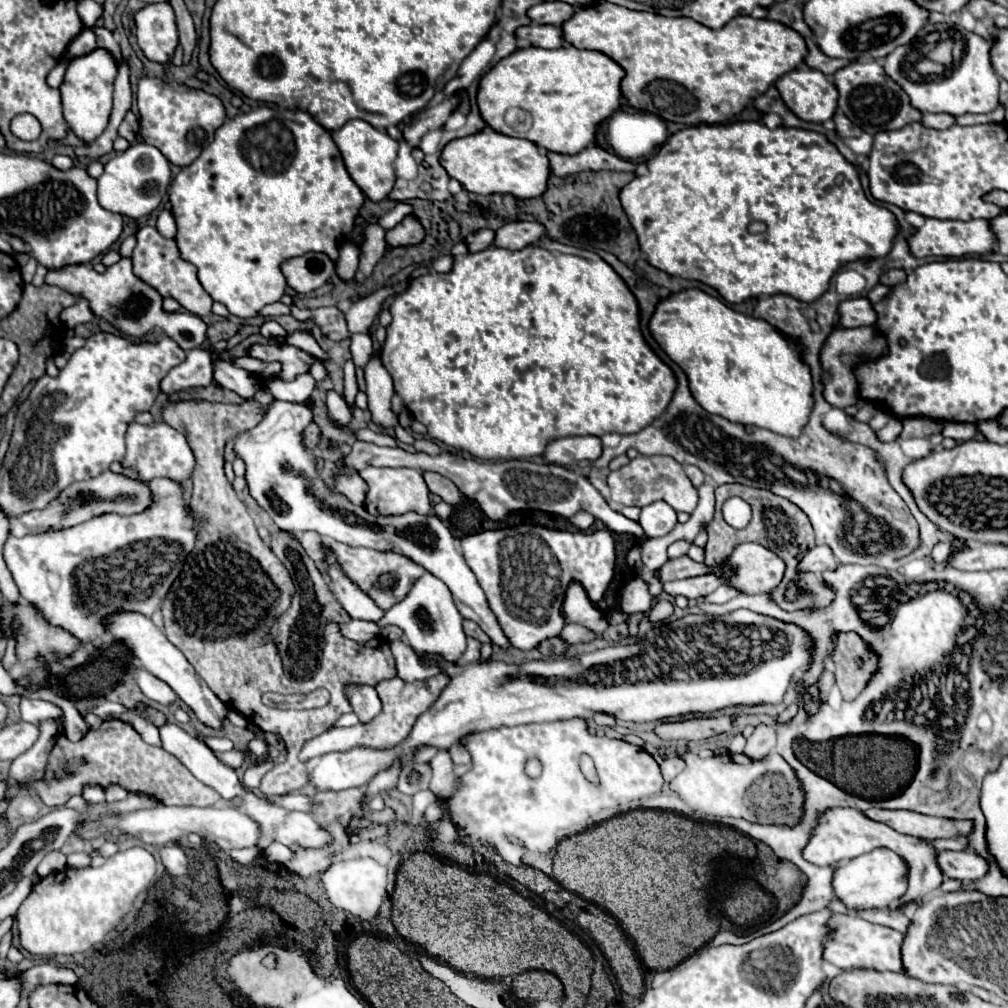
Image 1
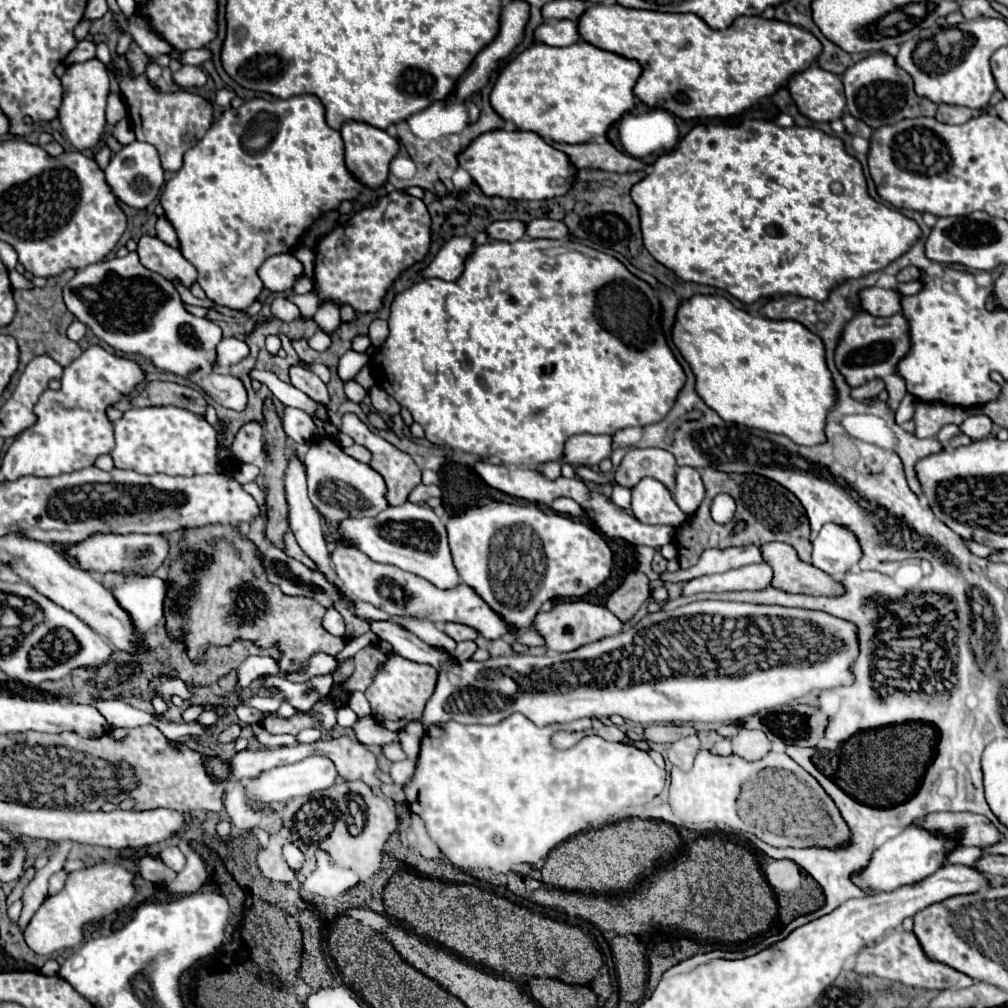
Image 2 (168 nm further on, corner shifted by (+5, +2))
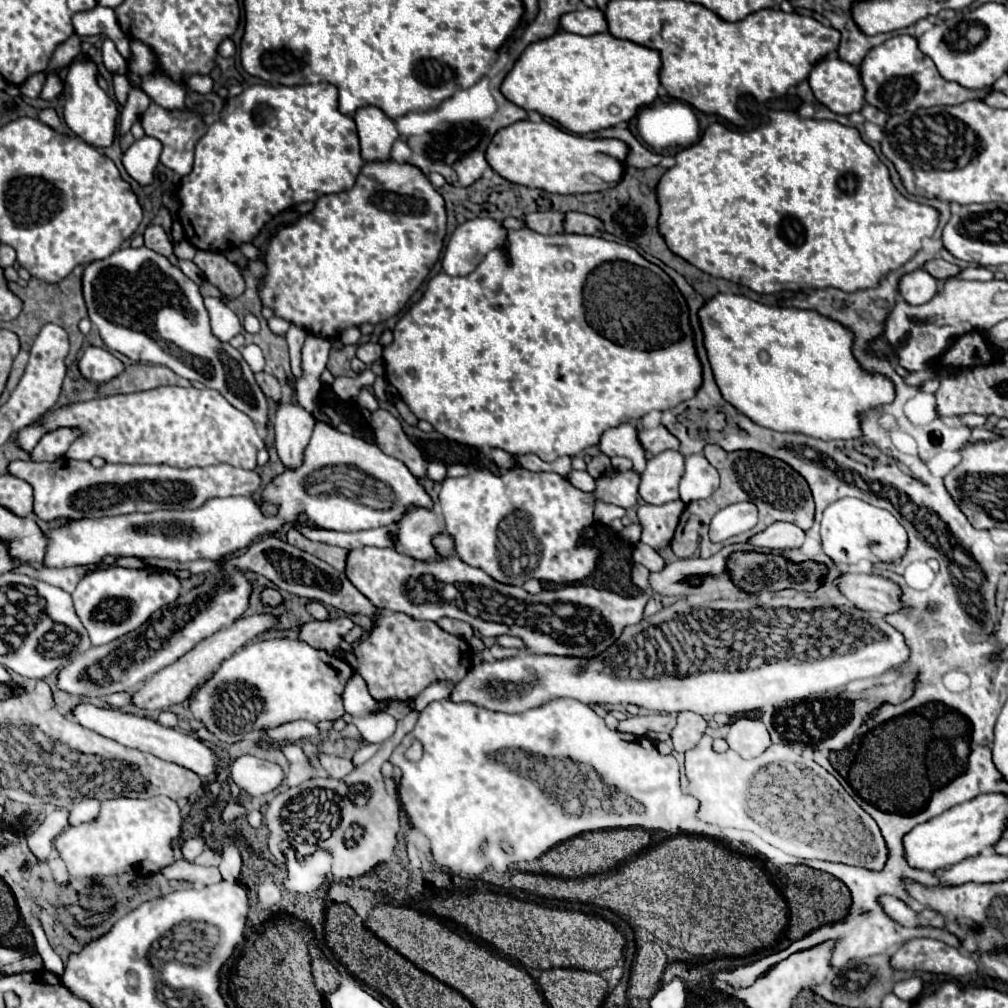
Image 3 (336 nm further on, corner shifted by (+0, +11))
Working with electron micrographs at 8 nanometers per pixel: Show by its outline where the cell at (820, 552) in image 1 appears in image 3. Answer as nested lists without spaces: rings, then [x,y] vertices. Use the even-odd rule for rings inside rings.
[[[854,497],[834,501],[824,509],[820,521],[820,537],[824,553],[836,563],[858,563],[862,559],[870,563],[898,563],[908,551],[908,535],[902,523],[886,509],[874,507]]]

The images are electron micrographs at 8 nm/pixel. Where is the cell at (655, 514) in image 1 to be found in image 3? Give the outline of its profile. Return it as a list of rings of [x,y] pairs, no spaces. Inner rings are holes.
[[[666,449],[648,461],[642,473],[640,495],[646,503],[662,505],[678,499],[678,483],[684,473],[684,457],[678,451]]]

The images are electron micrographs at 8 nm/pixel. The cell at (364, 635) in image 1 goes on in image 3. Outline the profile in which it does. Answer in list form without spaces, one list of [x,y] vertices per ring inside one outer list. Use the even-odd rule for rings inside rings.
[[[308,601],[308,603],[306,603],[306,611],[308,611],[314,619],[320,619],[320,621],[324,621],[324,619],[328,617],[328,611],[326,611],[324,605],[318,603],[318,601]]]

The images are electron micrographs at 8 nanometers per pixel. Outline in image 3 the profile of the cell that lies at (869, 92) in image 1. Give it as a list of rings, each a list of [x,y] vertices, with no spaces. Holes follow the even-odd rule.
[[[896,35],[882,45],[868,51],[860,65],[862,83],[866,87],[866,101],[880,111],[892,115],[892,113],[904,113],[914,111],[920,107],[936,107],[936,105],[958,105],[968,99],[982,101],[990,95],[992,87],[986,89],[966,89],[954,81],[946,81],[940,77],[934,61],[926,57],[918,49],[918,41],[912,35]]]

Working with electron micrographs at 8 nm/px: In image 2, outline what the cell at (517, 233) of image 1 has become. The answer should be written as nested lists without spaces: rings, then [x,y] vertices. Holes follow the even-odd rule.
[[[541,218],[541,220],[531,220],[525,228],[525,236],[529,238],[557,238],[557,240],[567,240],[567,226],[557,220]]]

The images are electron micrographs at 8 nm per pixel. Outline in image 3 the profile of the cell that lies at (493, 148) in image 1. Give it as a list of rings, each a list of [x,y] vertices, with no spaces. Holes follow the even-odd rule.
[[[518,121],[494,135],[492,143],[488,145],[486,159],[498,175],[512,183],[538,187],[548,193],[576,195],[616,187],[624,175],[622,161],[626,159],[626,153],[630,153],[630,147],[618,139],[588,139],[564,131],[548,121]]]

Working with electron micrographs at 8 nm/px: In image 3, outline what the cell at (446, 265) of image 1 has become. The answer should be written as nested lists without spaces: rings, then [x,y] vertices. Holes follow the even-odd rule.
[[[476,217],[464,221],[452,233],[444,259],[442,269],[448,275],[468,275],[472,273],[486,253],[498,249],[504,251],[508,229],[502,227],[500,221],[490,217]]]

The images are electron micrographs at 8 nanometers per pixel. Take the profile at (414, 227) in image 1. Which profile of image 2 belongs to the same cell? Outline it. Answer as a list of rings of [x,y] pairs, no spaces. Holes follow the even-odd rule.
[[[389,192],[379,204],[361,210],[347,224],[337,226],[317,246],[313,282],[321,300],[351,304],[359,312],[375,312],[381,308],[385,290],[411,264],[425,258],[431,242],[431,218],[419,198]]]

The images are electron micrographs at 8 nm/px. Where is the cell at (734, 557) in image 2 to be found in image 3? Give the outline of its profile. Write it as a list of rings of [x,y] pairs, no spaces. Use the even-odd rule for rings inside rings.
[[[774,523],[768,529],[764,529],[762,533],[754,535],[750,539],[750,543],[754,547],[764,547],[764,549],[772,549],[772,551],[786,551],[786,549],[794,549],[800,547],[806,539],[806,533],[794,525],[794,523]]]

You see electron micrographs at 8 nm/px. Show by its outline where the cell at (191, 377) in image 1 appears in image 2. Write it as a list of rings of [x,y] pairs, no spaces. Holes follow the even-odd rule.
[[[223,338],[217,344],[217,368],[227,370],[231,364],[237,364],[249,354],[249,348],[243,340],[237,338]]]

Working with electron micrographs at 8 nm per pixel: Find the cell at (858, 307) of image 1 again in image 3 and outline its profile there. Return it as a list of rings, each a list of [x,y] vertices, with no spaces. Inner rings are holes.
[[[914,271],[900,279],[900,295],[910,305],[922,305],[938,293],[938,279],[926,271]]]

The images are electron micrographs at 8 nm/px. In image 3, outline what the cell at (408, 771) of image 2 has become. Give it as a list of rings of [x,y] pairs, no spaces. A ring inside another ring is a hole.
[[[438,679],[438,681],[430,683],[422,693],[418,693],[418,697],[414,697],[412,707],[418,709],[418,711],[422,711],[428,703],[440,701],[440,699],[448,697],[448,695],[454,691],[454,687],[456,687],[454,681],[442,681],[442,679]]]

